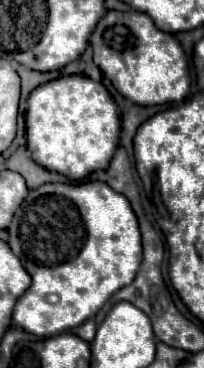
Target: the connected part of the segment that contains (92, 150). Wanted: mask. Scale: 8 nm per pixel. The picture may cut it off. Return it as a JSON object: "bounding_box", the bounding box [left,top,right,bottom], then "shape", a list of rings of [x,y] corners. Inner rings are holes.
{"bounding_box":[27,76,121,180],"shape":[[[61,76],[37,86],[27,100],[27,148],[33,160],[43,168],[61,172],[73,180],[83,180],[89,172],[105,170],[109,166],[119,142],[119,130],[121,120],[117,114],[117,104],[101,82],[93,82],[87,76]]]}

